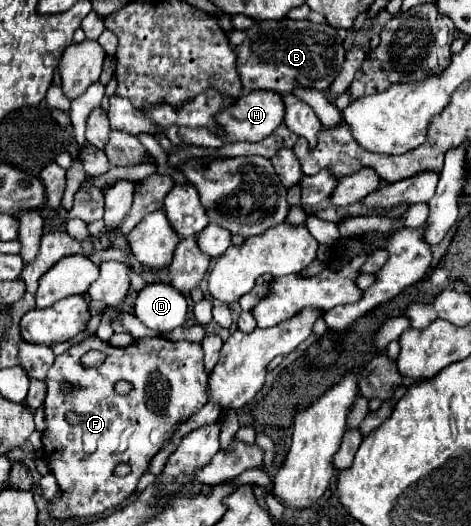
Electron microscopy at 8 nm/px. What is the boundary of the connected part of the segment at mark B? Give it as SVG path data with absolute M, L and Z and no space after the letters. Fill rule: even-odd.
M284 18L284 20L256 22L248 30L230 30L226 32L226 36L232 50L236 52L236 70L246 90L274 90L274 92L280 92L282 96L292 92L292 86L298 86L298 84L316 88L316 90L328 90L334 78L338 76L346 56L344 42L338 38L336 30L328 24L314 24L310 20Z

